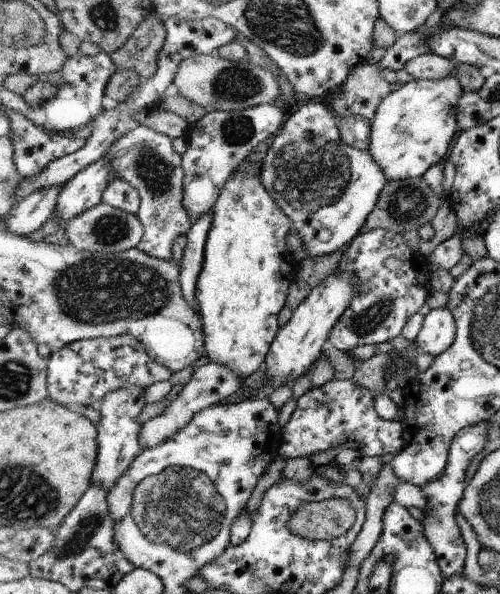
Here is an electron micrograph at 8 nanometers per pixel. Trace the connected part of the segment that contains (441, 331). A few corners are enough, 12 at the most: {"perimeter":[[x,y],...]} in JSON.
{"perimeter":[[431,309],[414,341],[438,357],[455,338],[455,316]]}

